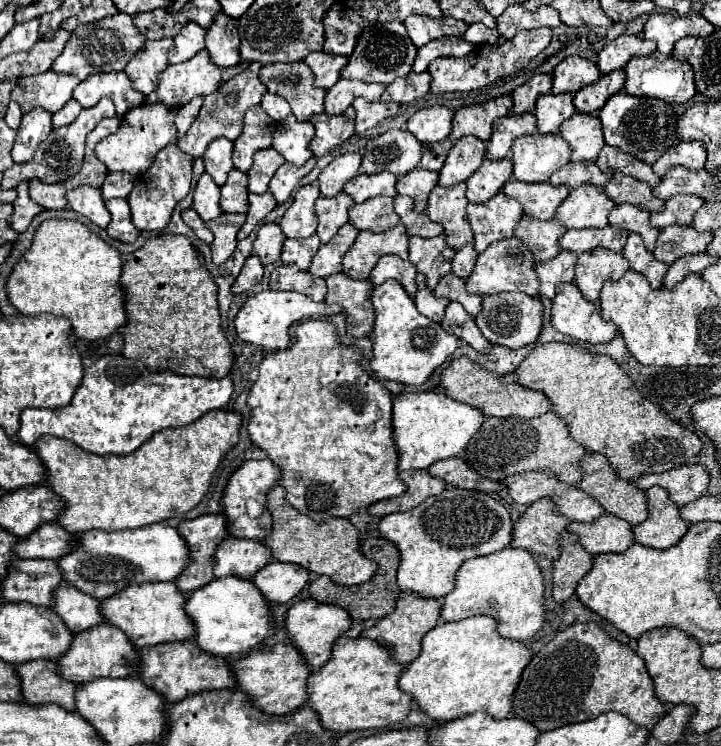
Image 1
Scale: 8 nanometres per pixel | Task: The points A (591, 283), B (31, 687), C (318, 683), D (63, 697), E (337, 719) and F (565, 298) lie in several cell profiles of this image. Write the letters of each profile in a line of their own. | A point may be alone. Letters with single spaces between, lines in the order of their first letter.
A
B D
C E
F

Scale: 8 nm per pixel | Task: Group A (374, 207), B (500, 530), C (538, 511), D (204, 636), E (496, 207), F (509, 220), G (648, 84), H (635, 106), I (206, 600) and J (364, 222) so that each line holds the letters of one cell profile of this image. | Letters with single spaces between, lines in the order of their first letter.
A J
B
C
D I
E F
G
H

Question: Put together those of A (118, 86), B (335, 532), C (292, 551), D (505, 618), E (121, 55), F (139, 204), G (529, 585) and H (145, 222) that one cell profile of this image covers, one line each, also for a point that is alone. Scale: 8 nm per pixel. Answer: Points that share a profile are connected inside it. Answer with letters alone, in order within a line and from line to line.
A
B C
D G
E
F H

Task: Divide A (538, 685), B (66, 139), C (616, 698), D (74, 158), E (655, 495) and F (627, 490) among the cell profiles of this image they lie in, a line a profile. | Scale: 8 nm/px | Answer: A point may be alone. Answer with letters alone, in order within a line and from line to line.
A C
B D
E
F

